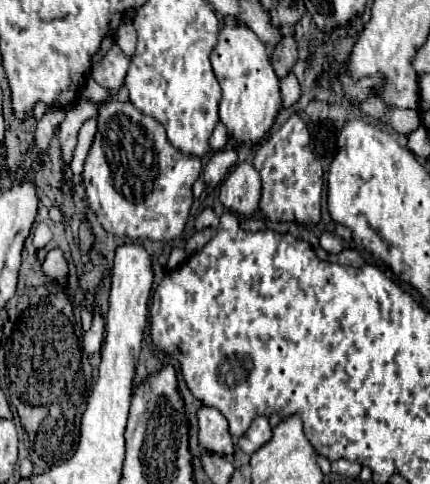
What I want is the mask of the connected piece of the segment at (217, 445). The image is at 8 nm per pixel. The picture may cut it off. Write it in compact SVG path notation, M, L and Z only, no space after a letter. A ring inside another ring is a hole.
M212 407L198 411L198 437L200 443L216 455L234 455L234 441L228 431L226 417Z

